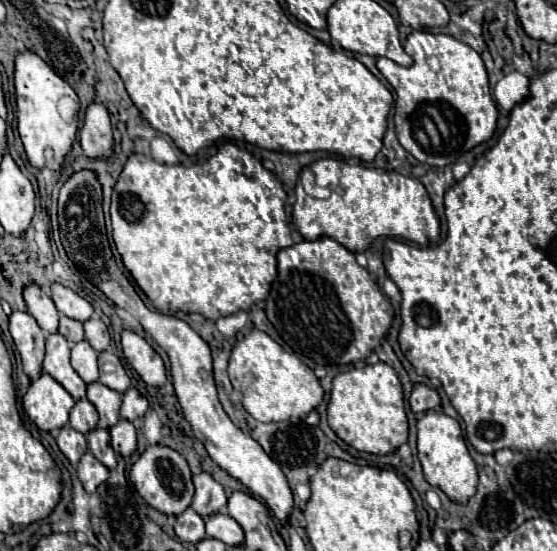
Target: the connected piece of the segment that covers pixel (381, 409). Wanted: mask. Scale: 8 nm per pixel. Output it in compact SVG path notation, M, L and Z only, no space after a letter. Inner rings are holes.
M383 362L363 368L355 368L349 372L343 372L335 376L333 380L333 390L331 390L331 402L327 406L327 418L331 430L349 446L361 452L371 452L371 454L391 454L395 452L401 444L407 442L409 438L409 422L405 414L405 402L403 402L403 386L395 370Z

